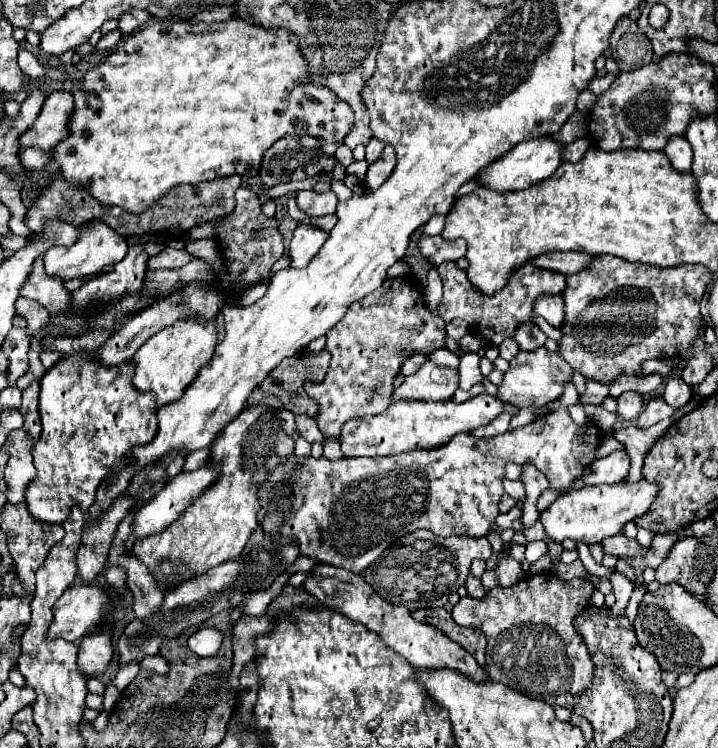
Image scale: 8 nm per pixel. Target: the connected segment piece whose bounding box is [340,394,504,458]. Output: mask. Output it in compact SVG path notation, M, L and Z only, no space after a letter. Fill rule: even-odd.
M480 394L468 402L418 402L402 400L392 402L388 412L380 416L364 416L358 420L348 420L340 434L340 450L344 458L356 456L392 456L414 448L438 448L446 444L454 434L472 432L474 428L488 424L494 416L504 412L502 402L490 394Z

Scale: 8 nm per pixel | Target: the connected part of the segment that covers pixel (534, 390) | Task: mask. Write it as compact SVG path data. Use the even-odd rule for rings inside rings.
M546 348L520 352L510 360L510 370L504 374L504 382L498 386L498 398L518 408L540 408L562 396L564 386L572 382L572 374L574 370L570 364L560 354L554 354Z

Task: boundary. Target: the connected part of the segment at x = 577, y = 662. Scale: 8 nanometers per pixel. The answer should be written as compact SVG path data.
M544 572L528 576L510 588L496 586L480 600L464 596L452 608L452 618L460 626L474 626L486 634L486 670L490 680L544 700L550 706L572 708L594 678L592 656L574 628L574 620L590 606L594 590L594 584L582 578L566 582L554 572Z

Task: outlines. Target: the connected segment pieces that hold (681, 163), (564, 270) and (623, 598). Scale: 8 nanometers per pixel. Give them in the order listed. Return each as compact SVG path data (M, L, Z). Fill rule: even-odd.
M678 136L678 138L672 138L666 148L664 148L664 154L668 156L670 164L674 170L678 172L690 172L690 166L692 166L692 146L688 144L686 138Z
M548 252L544 256L538 256L536 260L530 260L538 268L548 268L560 274L574 274L586 270L596 256L586 254L586 252Z
M612 574L610 582L614 586L614 598L616 598L614 606L610 606L610 614L618 618L618 616L624 616L624 608L626 608L628 600L630 600L634 584L626 576L622 576L622 574Z

